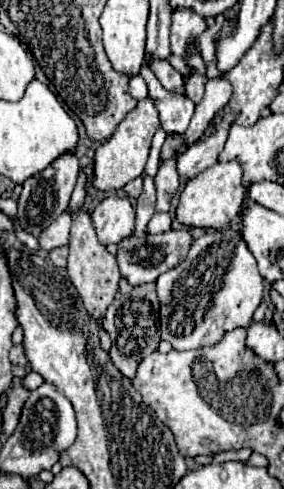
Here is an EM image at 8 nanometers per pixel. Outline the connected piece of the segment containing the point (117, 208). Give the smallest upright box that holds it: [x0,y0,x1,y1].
[92,193,134,243]

